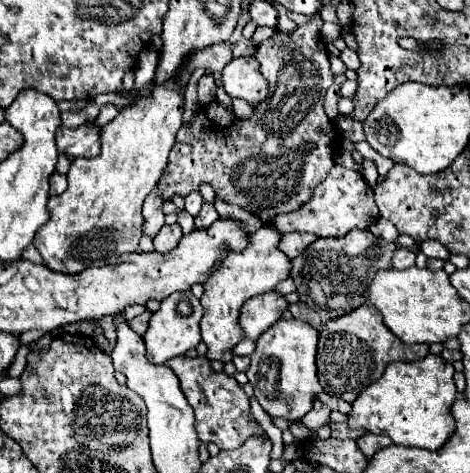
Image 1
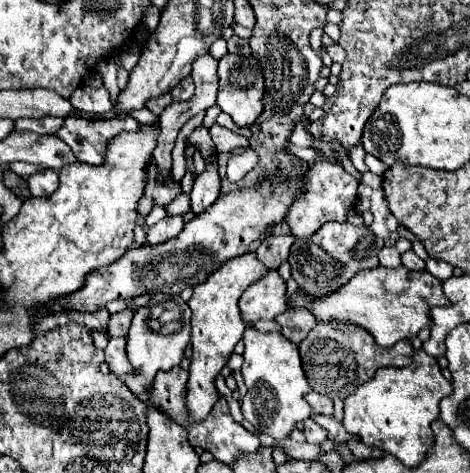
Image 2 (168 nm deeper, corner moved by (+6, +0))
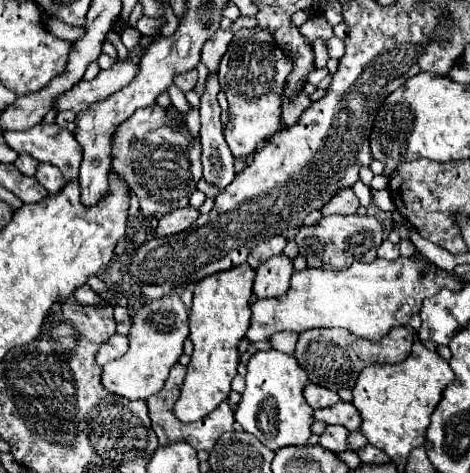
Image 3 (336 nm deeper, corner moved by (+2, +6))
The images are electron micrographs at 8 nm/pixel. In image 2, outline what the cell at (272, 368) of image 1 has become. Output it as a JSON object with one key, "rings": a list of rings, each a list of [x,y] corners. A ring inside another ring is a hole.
{"rings":[[[254,327],[244,331],[242,341],[246,345],[242,377],[248,387],[248,393],[240,401],[242,415],[260,433],[274,437],[274,441],[284,441],[290,431],[296,429],[296,423],[312,415],[312,407],[304,401],[304,395],[310,393],[312,387],[304,377],[298,347],[282,337],[282,333],[260,333]]]}

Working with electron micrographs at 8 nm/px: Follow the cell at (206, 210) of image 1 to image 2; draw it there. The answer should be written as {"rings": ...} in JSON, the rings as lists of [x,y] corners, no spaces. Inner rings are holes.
{"rings":[[[216,153],[210,155],[210,163],[204,167],[204,171],[194,181],[194,189],[190,195],[192,195],[194,213],[206,211],[220,197],[220,175],[218,175]]]}

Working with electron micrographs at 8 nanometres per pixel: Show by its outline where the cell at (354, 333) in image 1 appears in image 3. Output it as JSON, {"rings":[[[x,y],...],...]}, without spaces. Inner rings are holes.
{"rings":[[[396,327],[384,341],[368,341],[354,337],[352,333],[344,329],[308,329],[300,333],[300,339],[296,343],[296,359],[300,367],[308,373],[310,381],[316,385],[322,385],[330,391],[340,391],[342,387],[352,389],[358,381],[358,375],[368,365],[386,365],[386,363],[400,363],[404,357],[408,357],[412,349],[412,335],[406,327]]]}

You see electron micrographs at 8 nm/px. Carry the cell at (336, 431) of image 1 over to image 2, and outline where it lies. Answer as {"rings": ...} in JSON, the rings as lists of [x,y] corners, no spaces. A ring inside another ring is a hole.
{"rings":[[[314,415],[312,417],[320,427],[324,427],[328,431],[328,437],[334,441],[334,443],[346,443],[352,435],[346,433],[344,425],[340,421],[336,421],[334,417],[328,417],[328,415]]]}

